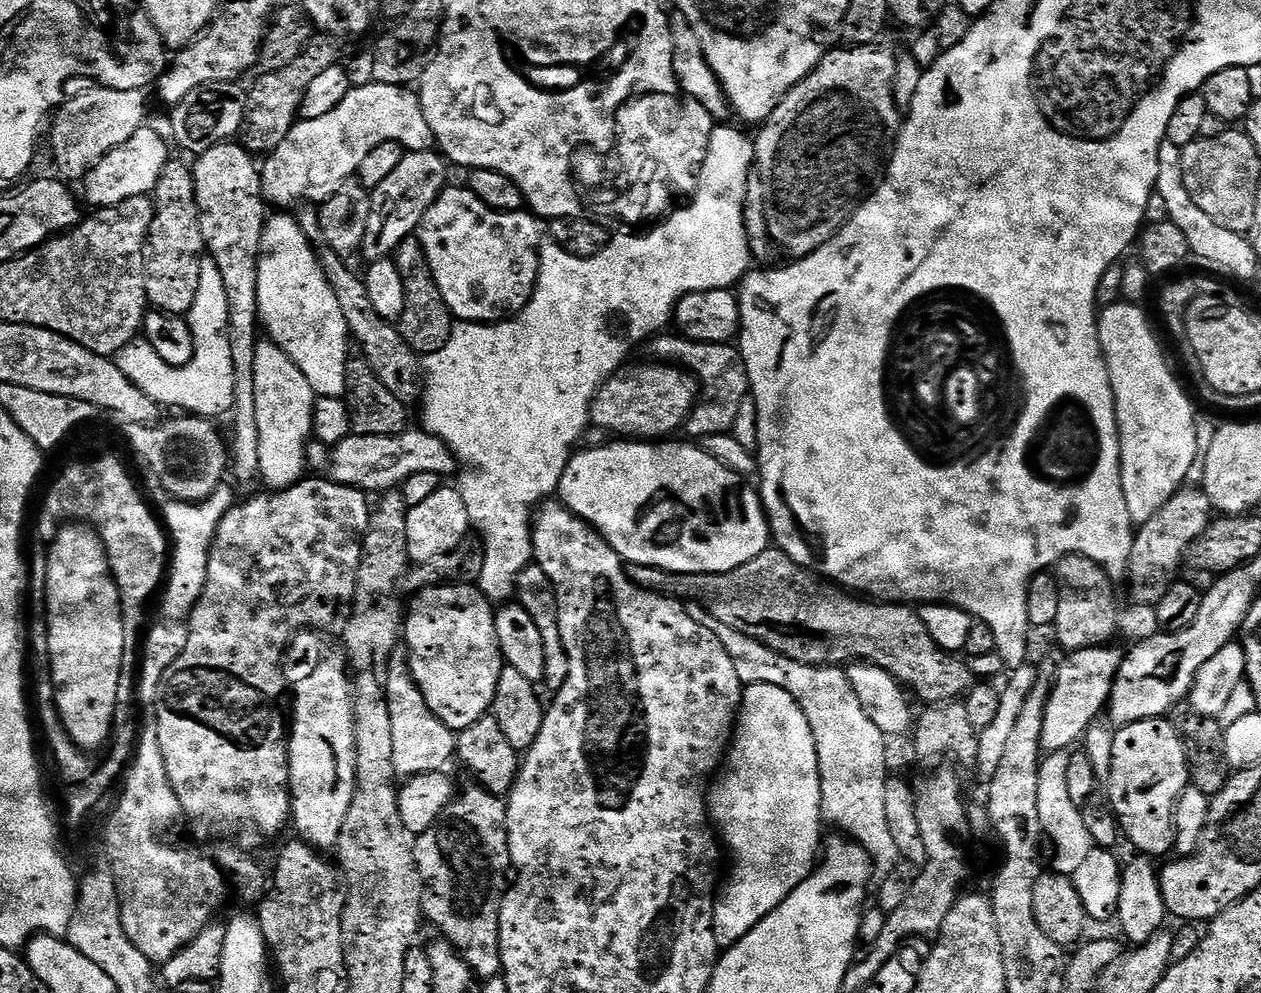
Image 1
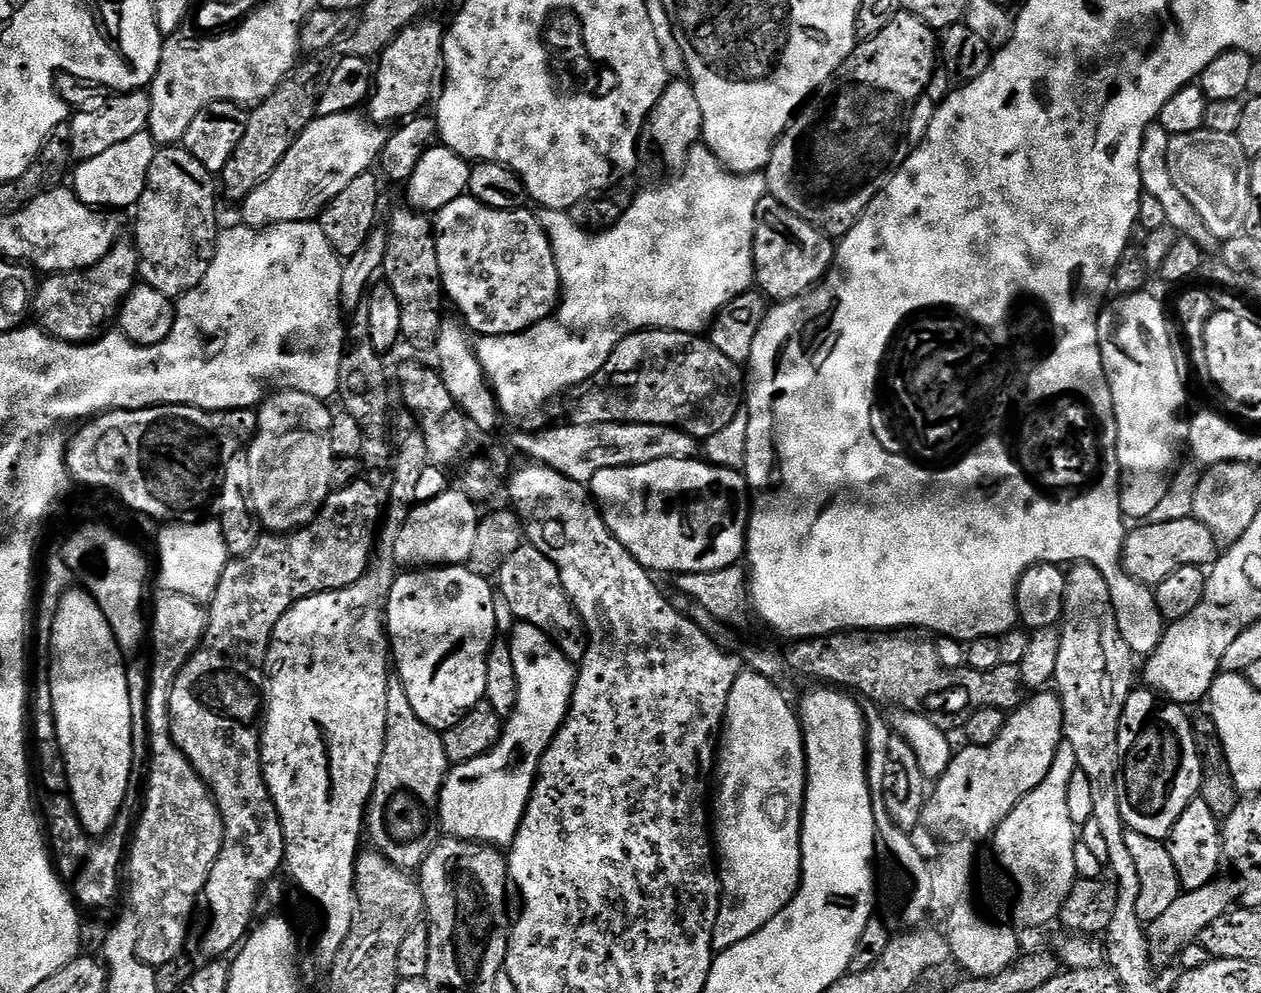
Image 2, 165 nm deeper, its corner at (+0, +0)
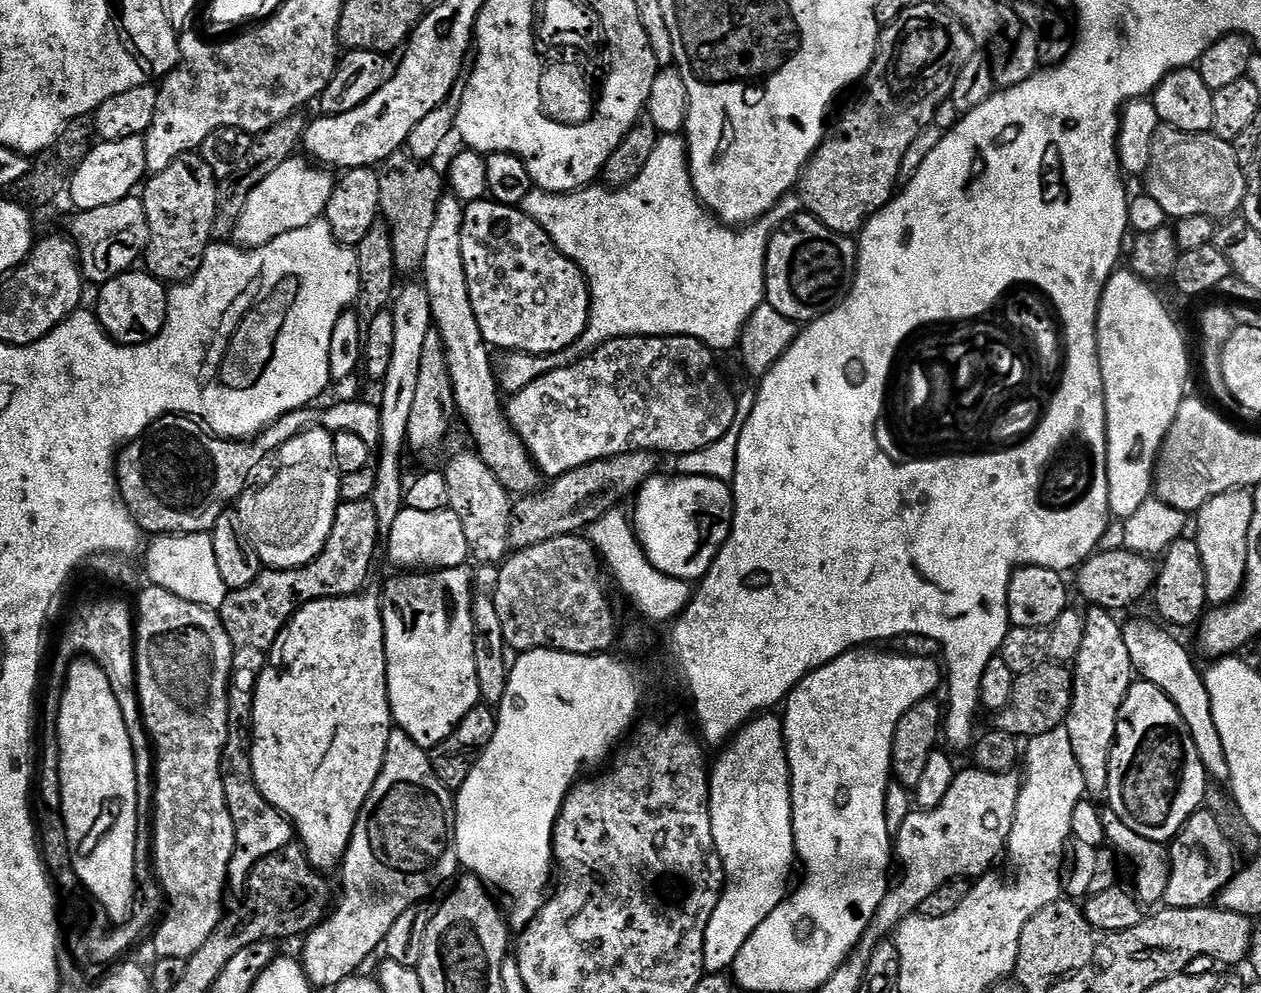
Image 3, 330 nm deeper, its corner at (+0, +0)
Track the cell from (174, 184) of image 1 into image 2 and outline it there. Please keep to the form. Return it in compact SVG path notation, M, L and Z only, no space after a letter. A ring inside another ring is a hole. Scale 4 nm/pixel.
M165 145L159 147L150 164L146 186L143 188L139 201L134 205L136 237L134 243L140 254L139 279L143 283L154 286L162 294L173 298L186 295L194 286L206 278L206 270L210 270L210 262L216 253L216 196L218 200L218 184L213 173L198 162L189 151L181 145Z

